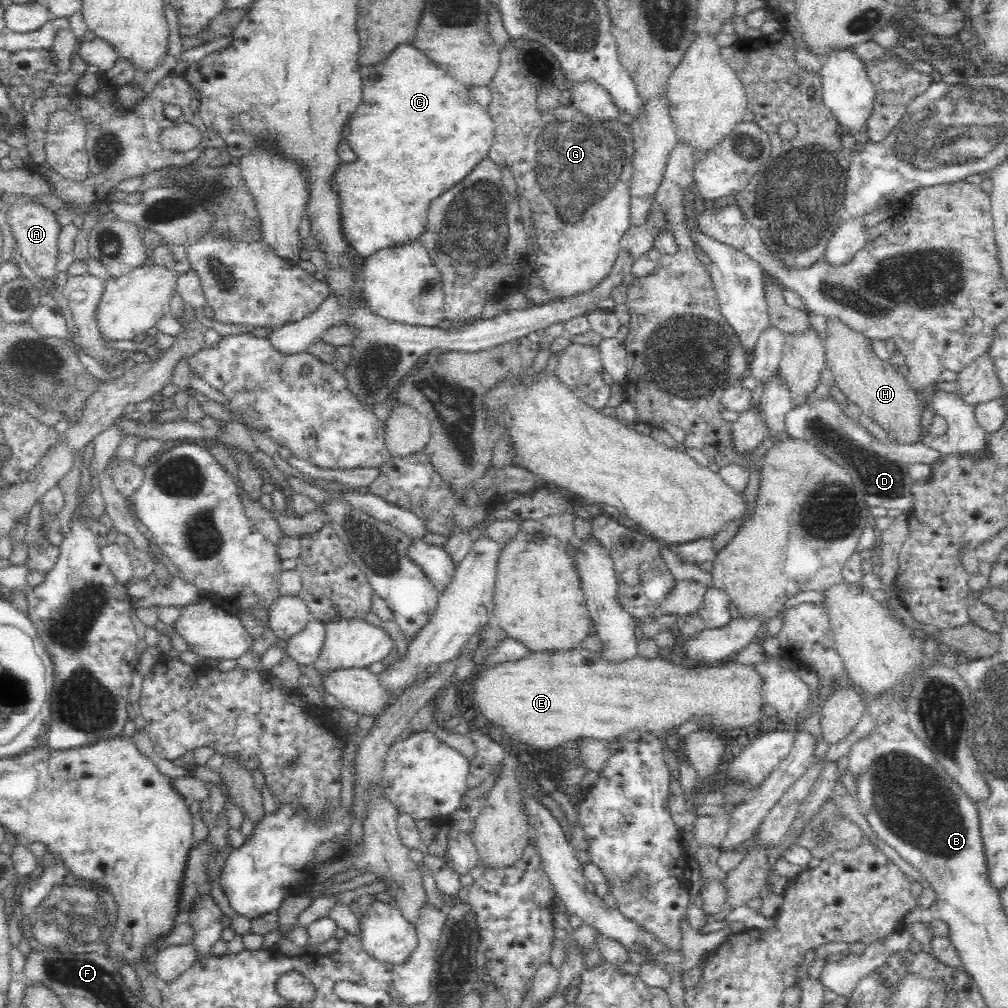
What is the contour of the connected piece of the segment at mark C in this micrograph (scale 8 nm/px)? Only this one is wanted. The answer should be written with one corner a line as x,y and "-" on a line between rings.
411,43
399,44
386,58
383,58
378,64
368,67
362,67
361,78
363,81
363,102
360,110
356,112
356,116
352,118
350,124
350,134
348,134
348,144
352,151
357,155
356,166
360,174
368,174
368,178
372,178
372,186
368,188
368,192
364,192
364,196
343,196
344,204
342,207
342,215
344,216
343,229
345,237
350,246
361,257
369,257
373,254
385,250
402,249
404,246
411,245
413,242
421,240
421,236
427,231
428,214
432,200
436,201
441,194
450,190
453,186
459,185
480,162
487,158
488,152
492,147
495,138
495,126
486,107
480,106
470,94
470,88
464,84
457,82
450,75
442,72
434,62
424,58
424,54
420,50
416,50

